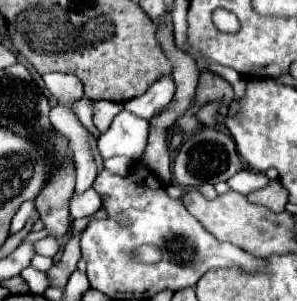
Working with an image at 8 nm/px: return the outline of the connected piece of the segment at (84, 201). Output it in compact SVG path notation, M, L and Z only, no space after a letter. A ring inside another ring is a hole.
M88 190L88 192L74 192L70 202L68 202L68 210L70 210L70 218L86 218L86 216L92 216L100 210L102 206L102 198L94 192L94 190Z

